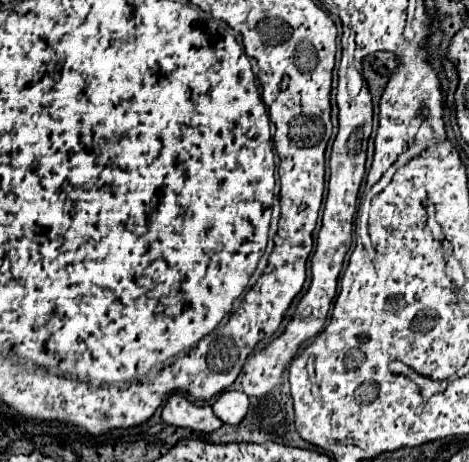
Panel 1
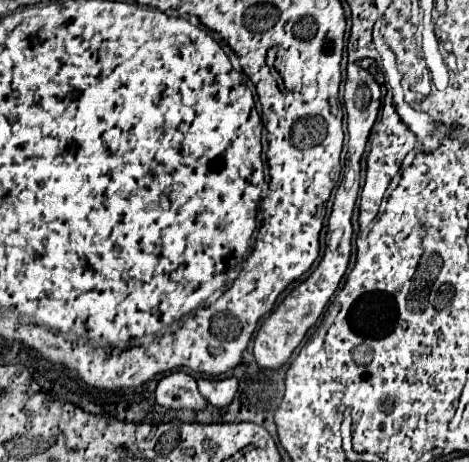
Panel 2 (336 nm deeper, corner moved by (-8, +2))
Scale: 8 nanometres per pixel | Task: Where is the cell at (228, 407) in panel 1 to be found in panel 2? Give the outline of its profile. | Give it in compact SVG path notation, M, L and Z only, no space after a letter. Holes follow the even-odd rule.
M230 376L230 378L198 378L198 388L212 406L224 408L224 406L228 406L228 402L232 402L232 398L238 390L238 380L234 376Z

